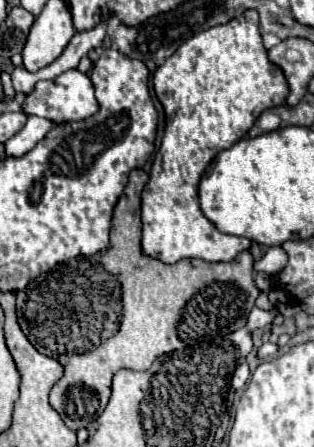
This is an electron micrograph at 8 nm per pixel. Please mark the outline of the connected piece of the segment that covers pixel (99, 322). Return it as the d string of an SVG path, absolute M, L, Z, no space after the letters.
M134 169L130 173L128 185L114 209L110 249L100 251L92 257L70 259L56 269L40 275L24 291L16 293L20 329L42 355L56 359L64 367L62 379L50 391L50 405L72 431L86 427L104 411L110 399L110 381L116 371L146 371L162 353L200 343L210 345L216 339L234 333L236 329L246 325L246 319L260 293L254 285L254 259L248 251L238 253L240 261L232 263L184 259L174 265L166 265L162 261L146 257L140 249L140 193L146 183L148 175L142 169Z

